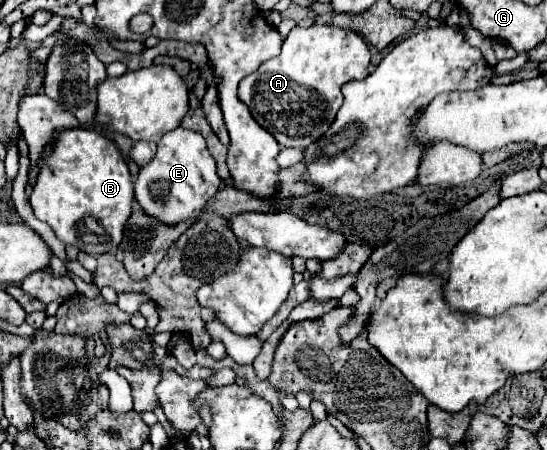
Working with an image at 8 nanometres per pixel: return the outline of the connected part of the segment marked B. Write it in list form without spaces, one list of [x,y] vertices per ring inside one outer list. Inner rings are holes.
[[[71,128],[59,134],[53,154],[49,156],[49,160],[41,164],[41,174],[37,178],[37,184],[33,186],[29,202],[31,202],[35,216],[47,222],[53,228],[55,236],[65,246],[77,246],[81,252],[91,254],[91,256],[115,254],[123,240],[125,222],[131,216],[133,182],[131,182],[129,168],[119,148],[113,144],[113,140],[101,136],[101,132],[95,132],[95,130]]]

